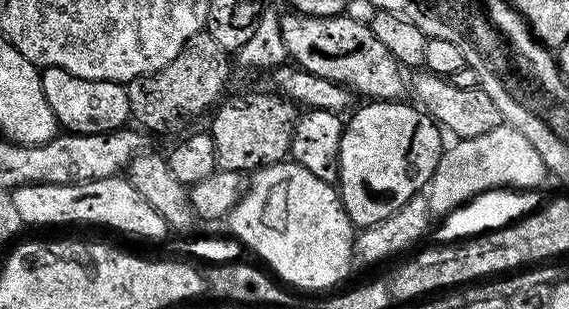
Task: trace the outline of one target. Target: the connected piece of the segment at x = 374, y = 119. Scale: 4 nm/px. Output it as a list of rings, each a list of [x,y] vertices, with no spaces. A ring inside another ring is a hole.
[[[369,101],[366,104],[369,106],[353,109],[352,119],[349,117],[344,123],[338,189],[353,227],[387,222],[391,214],[397,214],[432,179],[442,153],[441,127],[423,109],[407,106],[405,102]]]

